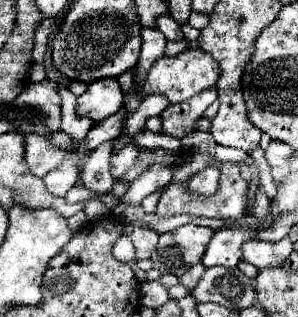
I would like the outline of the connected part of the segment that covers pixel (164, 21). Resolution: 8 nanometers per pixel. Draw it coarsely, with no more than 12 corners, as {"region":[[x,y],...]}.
{"region":[[160,16],[156,20],[168,40],[178,42],[184,38],[180,24],[172,16]]}

